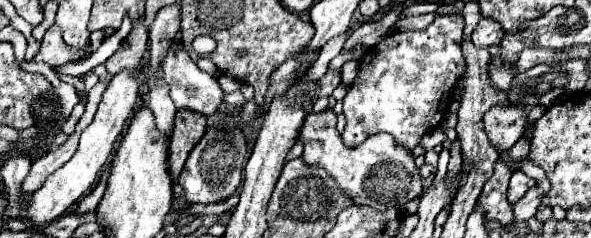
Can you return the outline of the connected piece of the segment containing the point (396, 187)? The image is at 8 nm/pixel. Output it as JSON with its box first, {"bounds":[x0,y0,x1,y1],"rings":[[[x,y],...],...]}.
{"bounds":[298,109,422,211],"rings":[[[324,109],[306,117],[298,141],[304,143],[302,159],[308,165],[320,165],[326,169],[356,205],[370,205],[378,211],[386,211],[390,207],[404,209],[408,201],[422,195],[422,177],[414,163],[414,153],[398,145],[388,133],[376,133],[360,147],[348,149],[336,129],[336,113],[332,109]]]}

